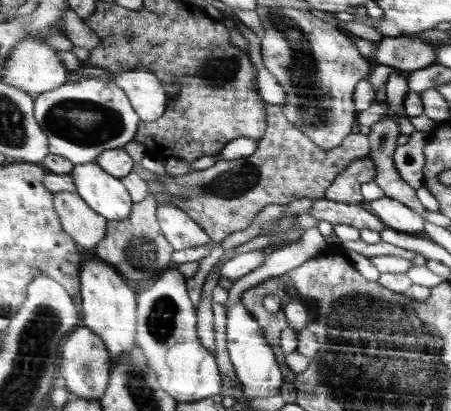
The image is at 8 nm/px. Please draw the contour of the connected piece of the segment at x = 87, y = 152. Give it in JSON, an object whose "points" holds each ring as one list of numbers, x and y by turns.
{"points":[[102,78,68,82,37,99,35,116,49,133,50,154,60,155,75,165,94,162,104,151,123,148,132,142,141,121,123,89]]}

